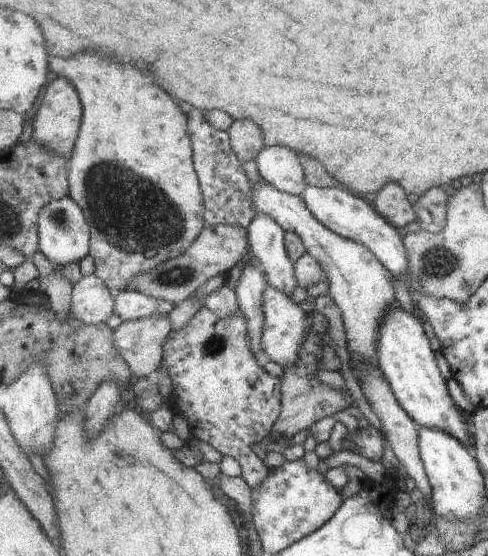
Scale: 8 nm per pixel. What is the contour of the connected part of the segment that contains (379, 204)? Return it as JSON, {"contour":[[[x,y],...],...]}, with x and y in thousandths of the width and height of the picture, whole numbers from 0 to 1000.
{"contour":[[[793,329],[770,345],[764,376],[807,408],[832,408],[855,397],[828,342],[814,329]]]}

